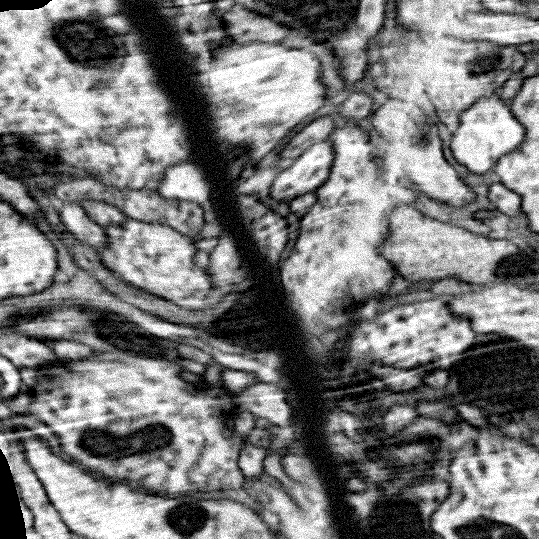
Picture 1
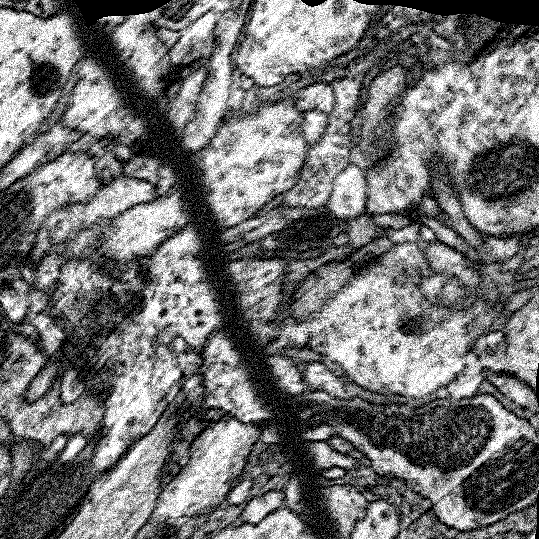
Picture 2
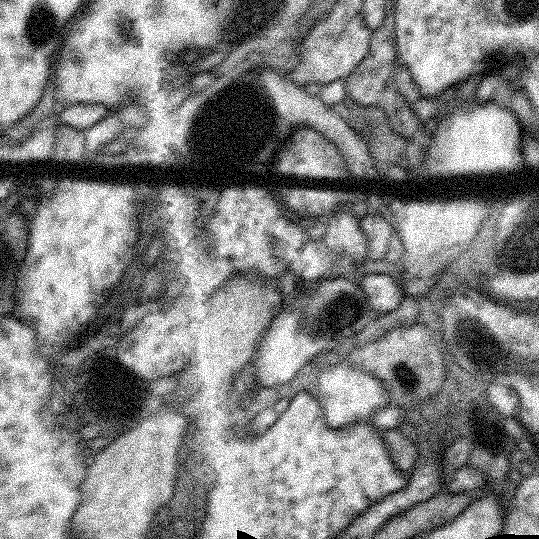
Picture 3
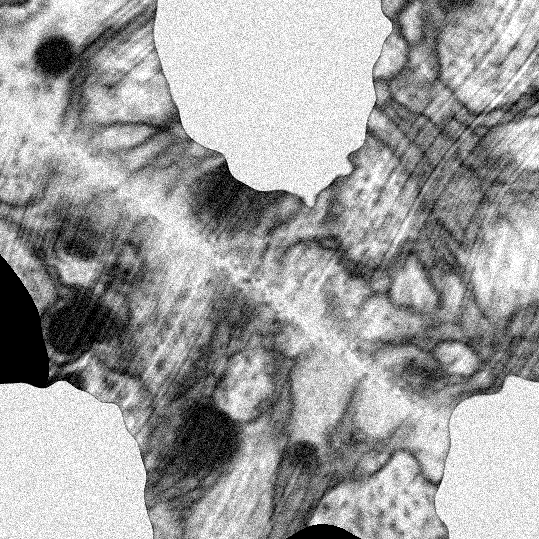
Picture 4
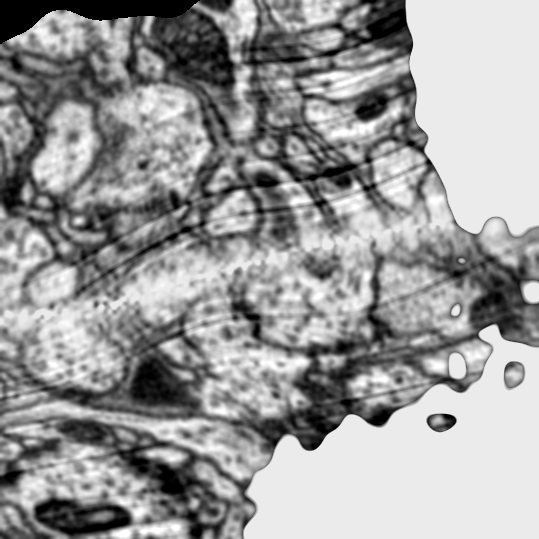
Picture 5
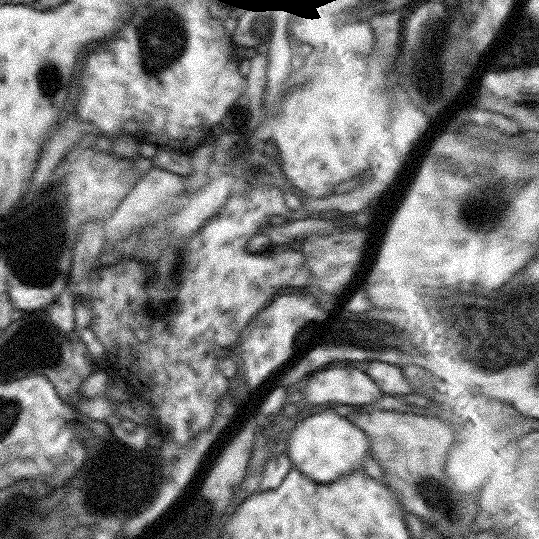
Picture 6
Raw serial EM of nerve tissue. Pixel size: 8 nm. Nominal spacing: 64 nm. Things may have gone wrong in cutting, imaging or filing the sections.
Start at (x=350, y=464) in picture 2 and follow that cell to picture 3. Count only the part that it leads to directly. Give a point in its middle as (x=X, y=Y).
(x=383, y=295)

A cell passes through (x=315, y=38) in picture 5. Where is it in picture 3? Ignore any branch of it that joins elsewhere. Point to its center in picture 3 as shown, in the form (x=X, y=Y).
(x=505, y=400)

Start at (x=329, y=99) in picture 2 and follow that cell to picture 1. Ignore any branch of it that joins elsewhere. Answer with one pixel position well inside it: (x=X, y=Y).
(x=86, y=230)

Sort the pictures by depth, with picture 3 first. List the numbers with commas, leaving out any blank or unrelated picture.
3, 4, 1, 5, 2, 6

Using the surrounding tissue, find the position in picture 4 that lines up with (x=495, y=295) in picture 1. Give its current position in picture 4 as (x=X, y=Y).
(x=273, y=443)

